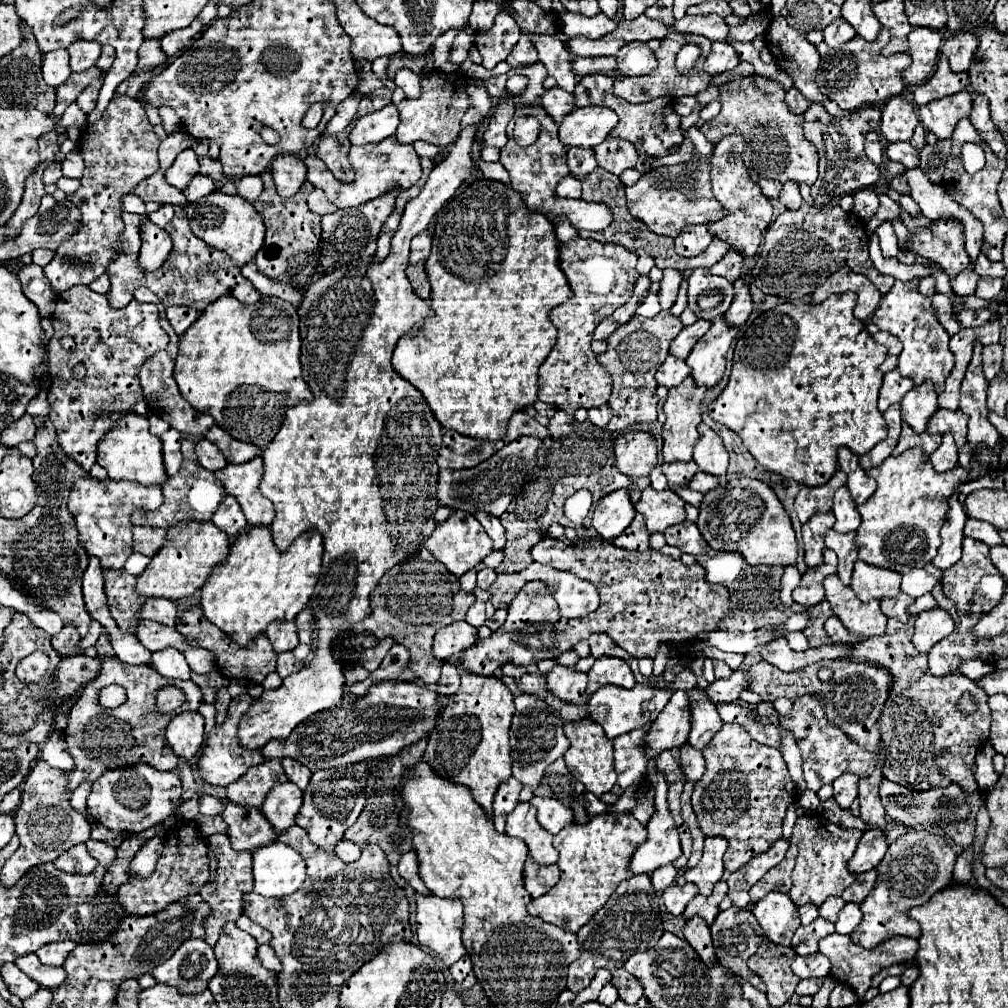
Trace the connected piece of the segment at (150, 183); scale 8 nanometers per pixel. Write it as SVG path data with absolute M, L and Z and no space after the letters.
M157 171L151 177L143 180L143 183L139 183L139 187L135 187L133 191L135 195L139 195L145 203L149 201L159 201L159 203L171 203L171 205L181 205L183 203L183 197L175 197L177 189L173 189L165 179L163 179L163 173Z

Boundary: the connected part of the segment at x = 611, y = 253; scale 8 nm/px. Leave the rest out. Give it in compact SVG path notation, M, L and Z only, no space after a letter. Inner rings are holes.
M579 237L561 245L559 253L561 269L573 289L573 297L549 313L549 319L559 331L559 339L539 369L539 401L551 403L573 415L579 407L591 409L609 401L613 381L595 361L595 353L591 351L593 331L631 297L639 275L635 271L637 255L615 243L599 243L595 239Z

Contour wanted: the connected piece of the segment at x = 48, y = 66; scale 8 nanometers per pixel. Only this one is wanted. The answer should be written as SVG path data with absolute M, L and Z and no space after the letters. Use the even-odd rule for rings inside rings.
M57 49L43 55L43 79L51 87L59 87L71 75L67 49Z

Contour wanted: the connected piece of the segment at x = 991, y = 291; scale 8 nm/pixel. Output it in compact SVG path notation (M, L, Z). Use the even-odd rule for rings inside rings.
M983 277L983 279L979 281L979 285L977 285L975 295L977 295L977 297L981 297L981 299L991 301L991 299L997 299L997 295L1001 293L1001 289L1003 289L1003 279Z

